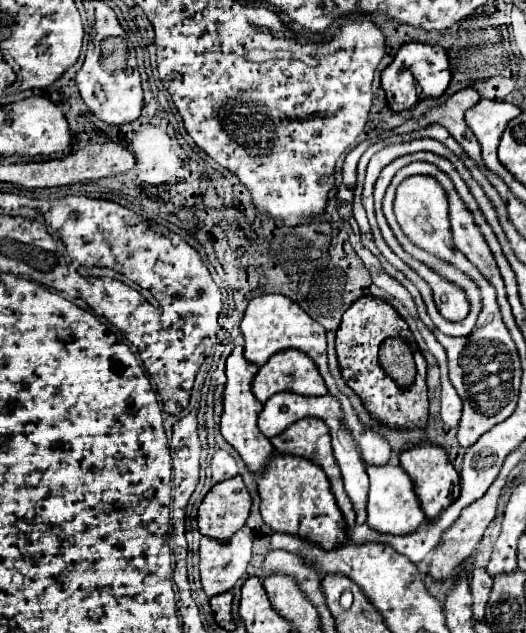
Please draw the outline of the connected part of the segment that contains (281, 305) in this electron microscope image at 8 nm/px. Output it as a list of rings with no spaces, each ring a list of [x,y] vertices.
[[[265,294],[253,298],[241,320],[241,332],[245,336],[245,358],[255,366],[263,366],[273,354],[289,348],[301,350],[317,362],[319,354],[323,354],[327,348],[325,328],[321,328],[321,324],[317,324],[313,318],[309,318],[299,304],[281,294]]]

